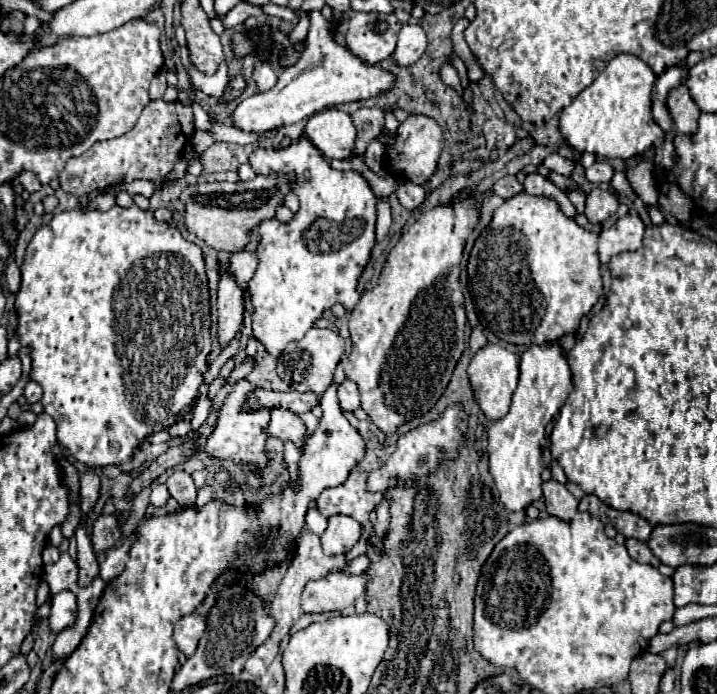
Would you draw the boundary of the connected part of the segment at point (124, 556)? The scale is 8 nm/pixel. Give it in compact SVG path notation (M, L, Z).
M130 534L130 536L126 538L126 542L124 542L118 550L114 550L114 552L100 564L100 578L102 578L104 582L110 582L114 576L118 576L118 574L122 572L126 560L128 560L130 540L134 540L134 534Z

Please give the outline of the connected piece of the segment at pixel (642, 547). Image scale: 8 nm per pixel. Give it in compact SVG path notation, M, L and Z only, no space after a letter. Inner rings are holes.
M626 540L626 550L628 554L642 562L642 564L652 564L652 566L660 566L660 560L652 554L652 550L648 548L648 544L642 544L640 540Z

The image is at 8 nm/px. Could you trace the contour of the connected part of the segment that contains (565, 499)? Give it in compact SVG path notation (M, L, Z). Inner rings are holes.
M548 480L542 484L546 510L550 516L556 516L560 520L572 520L578 512L578 500L566 490L564 484L558 484L554 480Z

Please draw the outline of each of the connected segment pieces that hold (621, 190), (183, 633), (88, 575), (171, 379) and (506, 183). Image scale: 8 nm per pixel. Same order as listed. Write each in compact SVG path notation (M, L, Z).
M616 171L610 185L621 196L626 196L632 201L637 198L637 194L631 188L624 171Z
M196 612L182 616L174 626L174 642L178 644L180 652L184 652L186 656L192 656L204 630L206 630L206 620Z
M84 522L76 528L76 540L78 540L78 584L90 586L90 582L98 576L98 562L92 552L90 538L84 530Z
M136 204L130 208L114 206L106 212L100 210L70 210L54 214L54 218L36 230L34 238L26 248L24 262L20 266L22 284L16 296L16 314L18 314L18 328L16 338L22 346L30 348L32 358L32 372L30 380L38 382L44 390L42 406L44 412L50 414L56 422L56 436L58 444L62 444L78 462L88 468L100 468L106 464L122 464L128 462L138 450L140 444L160 430L174 426L176 422L184 420L184 414L192 410L194 400L198 398L198 388L204 384L204 372L208 370L206 356L212 350L210 340L210 294L208 294L208 276L204 268L204 252L194 242L188 242L178 228L170 226L168 222L154 220L154 210L140 210Z
M504 176L504 178L496 180L496 184L494 184L494 192L496 192L498 196L502 196L504 200L508 200L508 198L512 198L512 196L524 192L524 184L518 182L516 176Z

